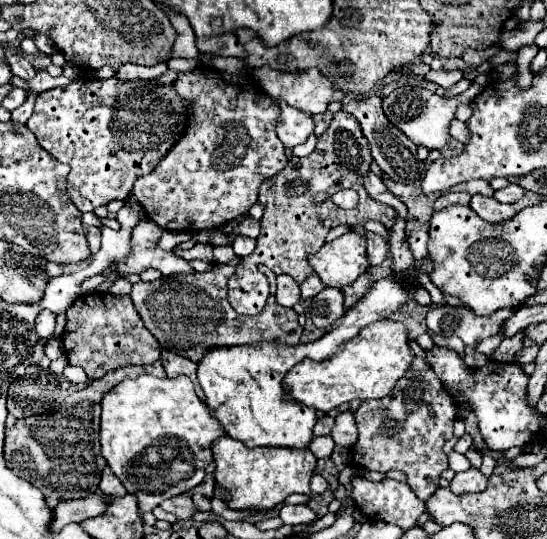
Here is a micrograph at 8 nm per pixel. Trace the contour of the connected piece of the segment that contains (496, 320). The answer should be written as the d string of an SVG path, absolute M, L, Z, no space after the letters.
M440 305L428 311L426 325L434 335L456 335L468 347L476 347L482 339L496 335L502 329L502 323L514 313L516 309L500 309L492 315L476 315L464 305Z

